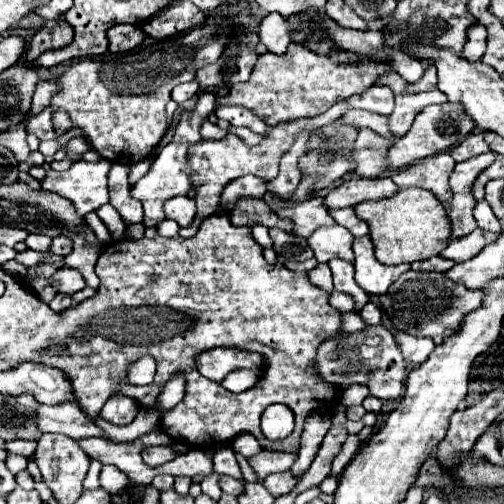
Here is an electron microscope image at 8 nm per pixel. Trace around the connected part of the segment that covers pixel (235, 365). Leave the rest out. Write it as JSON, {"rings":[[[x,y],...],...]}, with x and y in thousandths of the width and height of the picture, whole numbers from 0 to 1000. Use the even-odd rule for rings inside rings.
{"rings":[[[419,692],[391,708],[395,740],[431,760],[470,732],[520,732],[522,724],[524,712],[514,700],[478,692]]]}

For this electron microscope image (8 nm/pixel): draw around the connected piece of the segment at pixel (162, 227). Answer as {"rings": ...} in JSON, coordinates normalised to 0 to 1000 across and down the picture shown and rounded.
{"rings":[[[327,435],[327,438],[312,446],[312,462],[323,466],[323,470],[347,470],[351,458],[355,458],[355,446],[337,435]]]}

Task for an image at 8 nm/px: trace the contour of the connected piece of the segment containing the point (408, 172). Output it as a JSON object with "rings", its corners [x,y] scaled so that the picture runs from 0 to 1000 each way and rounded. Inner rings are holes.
{"rings":[[[871,304],[855,315],[831,315],[831,323],[819,323],[804,335],[792,335],[776,347],[780,363],[792,375],[808,371],[835,371],[851,375],[867,387],[875,403],[895,399],[895,371],[891,371],[891,347],[903,331],[903,319],[895,315],[895,304]]]}

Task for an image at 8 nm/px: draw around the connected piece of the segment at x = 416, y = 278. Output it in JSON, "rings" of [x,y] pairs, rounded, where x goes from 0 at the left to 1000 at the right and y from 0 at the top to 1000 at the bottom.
{"rings":[[[808,538],[772,569],[772,581],[752,589],[752,597],[792,657],[823,669],[855,669],[863,685],[871,685],[887,665],[911,657],[927,621],[954,609],[958,577],[935,577],[887,554],[887,538]]]}

